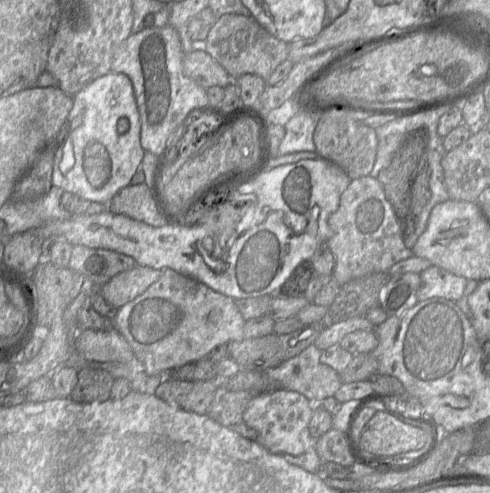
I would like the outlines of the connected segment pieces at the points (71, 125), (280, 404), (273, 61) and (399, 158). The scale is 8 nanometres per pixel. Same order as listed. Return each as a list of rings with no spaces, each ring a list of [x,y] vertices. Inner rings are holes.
[[[110,71],[73,96],[73,102],[73,108],[55,138],[52,184],[63,191],[78,195],[81,199],[108,204],[121,189],[130,185],[145,153],[140,142],[140,114],[132,82],[127,75]],[[121,118],[128,121],[129,127],[125,132],[118,131]]]
[[[275,389],[256,394],[247,405],[243,420],[257,431],[258,442],[268,451],[311,473],[320,474],[323,460],[315,448],[317,439],[314,439],[309,432],[314,407],[314,403],[298,392]]]
[[[224,14],[221,16],[200,45],[229,73],[232,79],[250,73],[265,81],[279,64],[289,58],[289,44],[272,36],[253,16]]]
[[[424,129],[412,131],[390,164],[377,176],[399,220],[410,213],[412,185],[419,171],[419,160],[426,147],[426,131]]]

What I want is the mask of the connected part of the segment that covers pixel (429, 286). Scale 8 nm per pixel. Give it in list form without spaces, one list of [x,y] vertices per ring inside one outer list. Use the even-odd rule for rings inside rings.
[[[435,265],[428,267],[419,275],[418,301],[445,298],[456,302],[462,297],[468,281],[462,276],[455,275]]]

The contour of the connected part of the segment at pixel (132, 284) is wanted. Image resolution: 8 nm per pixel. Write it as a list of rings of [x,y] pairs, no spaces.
[[[136,265],[112,277],[101,287],[101,294],[111,305],[120,309],[144,293],[162,275],[162,270]]]

